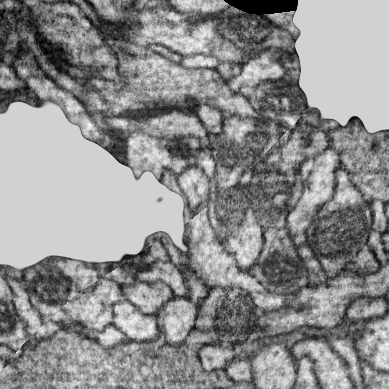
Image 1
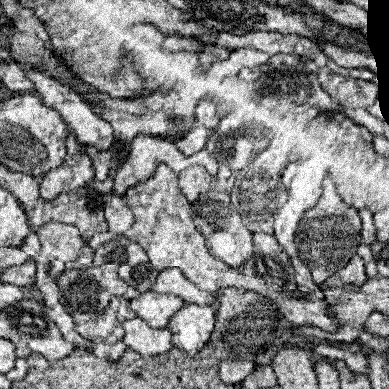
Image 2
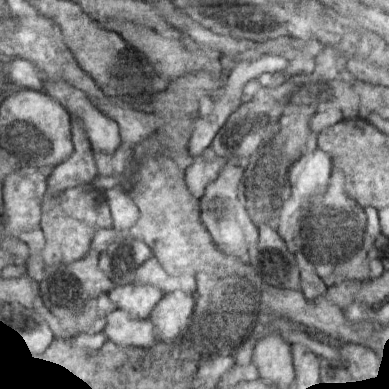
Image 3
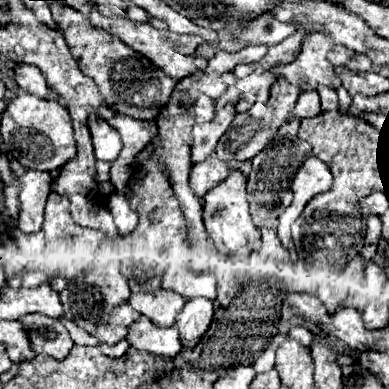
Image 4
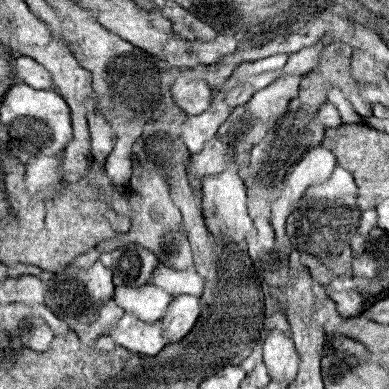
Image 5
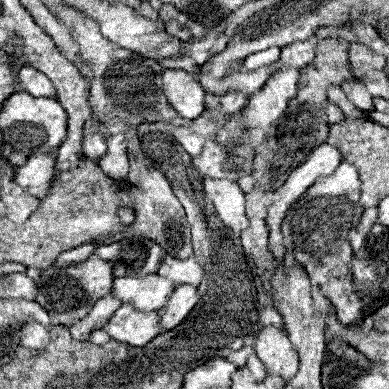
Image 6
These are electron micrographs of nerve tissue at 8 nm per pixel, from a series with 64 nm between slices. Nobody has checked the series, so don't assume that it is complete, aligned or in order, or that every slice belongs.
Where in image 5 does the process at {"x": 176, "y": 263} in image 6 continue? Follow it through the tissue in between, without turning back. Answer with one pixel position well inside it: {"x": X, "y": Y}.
{"x": 176, "y": 283}

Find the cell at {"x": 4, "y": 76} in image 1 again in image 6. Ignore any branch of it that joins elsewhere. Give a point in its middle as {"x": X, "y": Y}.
{"x": 36, "y": 84}

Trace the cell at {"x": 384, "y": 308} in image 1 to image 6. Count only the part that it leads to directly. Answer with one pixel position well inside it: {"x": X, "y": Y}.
{"x": 348, "y": 304}

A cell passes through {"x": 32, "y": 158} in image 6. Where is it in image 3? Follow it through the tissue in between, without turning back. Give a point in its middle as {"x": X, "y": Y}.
{"x": 22, "y": 211}

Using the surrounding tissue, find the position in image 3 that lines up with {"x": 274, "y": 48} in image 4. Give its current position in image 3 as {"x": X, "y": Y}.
{"x": 294, "y": 57}

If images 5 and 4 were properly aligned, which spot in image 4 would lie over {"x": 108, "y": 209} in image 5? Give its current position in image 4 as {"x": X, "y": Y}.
{"x": 107, "y": 216}

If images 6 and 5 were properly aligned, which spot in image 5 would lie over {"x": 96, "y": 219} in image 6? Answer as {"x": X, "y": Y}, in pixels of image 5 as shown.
{"x": 99, "y": 225}

